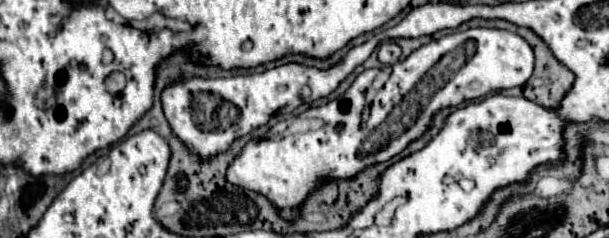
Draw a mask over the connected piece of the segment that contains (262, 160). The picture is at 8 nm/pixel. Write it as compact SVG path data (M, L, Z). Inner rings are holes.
M470 28L466 32L442 36L440 40L432 40L420 46L406 60L396 62L394 66L388 66L382 70L380 68L364 70L342 98L330 100L328 104L318 106L318 108L310 108L292 120L278 122L274 128L268 130L268 134L262 140L250 140L244 146L242 154L228 168L226 176L232 184L238 184L242 188L248 188L266 196L284 222L294 222L304 202L308 200L308 196L326 180L348 180L372 164L380 164L394 158L410 142L424 136L424 132L432 126L432 118L438 110L448 108L448 106L460 106L462 102L486 96L492 90L522 86L530 78L532 68L534 68L532 48L526 44L526 40L522 40L520 36L508 30ZM380 72L386 72L388 78L384 86L376 92L374 102L370 104L368 120L362 122L366 92Z

